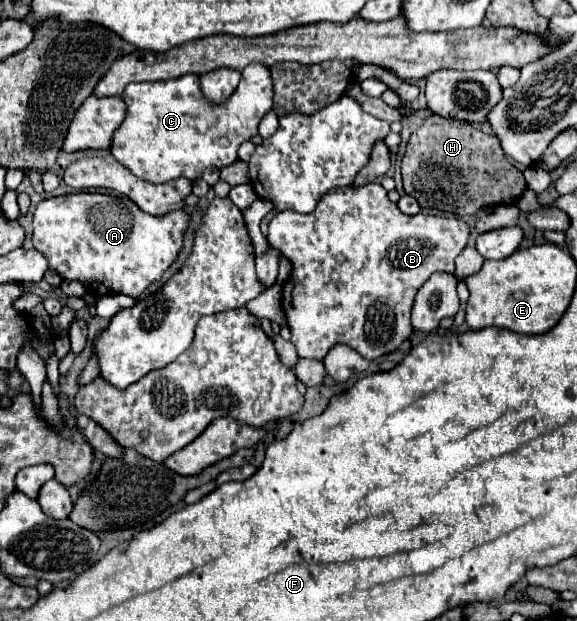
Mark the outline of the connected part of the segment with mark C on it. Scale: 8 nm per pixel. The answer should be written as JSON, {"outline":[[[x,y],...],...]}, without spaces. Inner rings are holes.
{"outline":[[[250,63],[242,71],[242,81],[230,101],[222,105],[210,105],[202,99],[200,93],[200,77],[186,75],[174,81],[150,81],[150,83],[134,83],[128,85],[122,93],[122,99],[128,105],[128,113],[120,129],[114,133],[112,155],[126,165],[134,175],[150,181],[150,183],[166,183],[170,179],[186,177],[196,181],[206,167],[216,165],[218,169],[234,163],[238,159],[238,147],[242,141],[250,141],[258,133],[260,119],[272,109],[272,79],[270,71],[262,63]]]}

